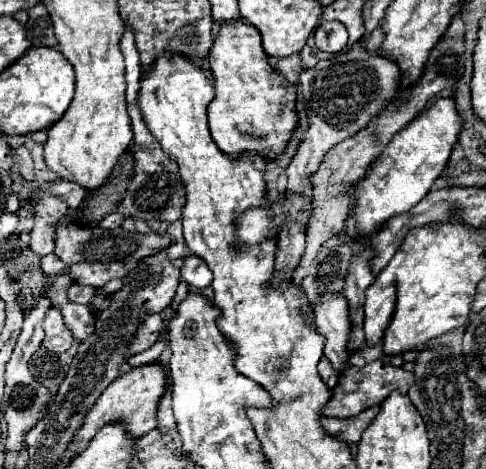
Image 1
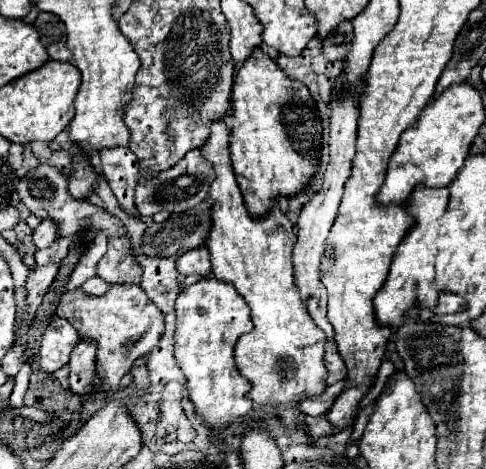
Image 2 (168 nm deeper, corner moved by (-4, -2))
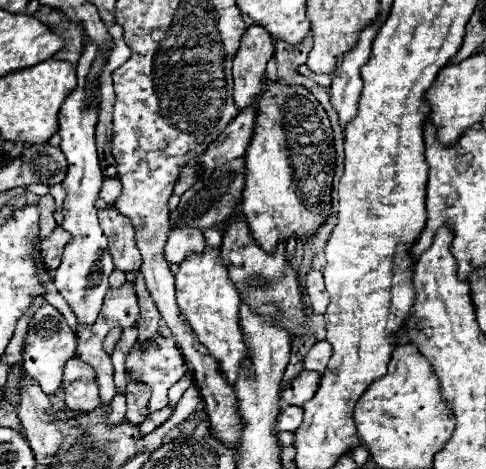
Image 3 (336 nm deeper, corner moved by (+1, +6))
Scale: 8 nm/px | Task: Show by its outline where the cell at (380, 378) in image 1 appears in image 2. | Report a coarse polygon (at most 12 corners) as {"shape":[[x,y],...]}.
{"shape":[[347,382],[329,386],[321,396],[305,400],[301,412],[323,416]]}

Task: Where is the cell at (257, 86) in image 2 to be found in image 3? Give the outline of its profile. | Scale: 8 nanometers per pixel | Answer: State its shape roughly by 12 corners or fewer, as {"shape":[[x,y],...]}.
{"shape":[[268,82],[242,212],[266,252],[332,214],[328,114]]}

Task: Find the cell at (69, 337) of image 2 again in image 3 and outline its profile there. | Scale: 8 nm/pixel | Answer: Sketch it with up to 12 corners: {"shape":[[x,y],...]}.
{"shape":[[42,304],[28,324],[22,368],[46,394],[76,356],[64,316]]}

